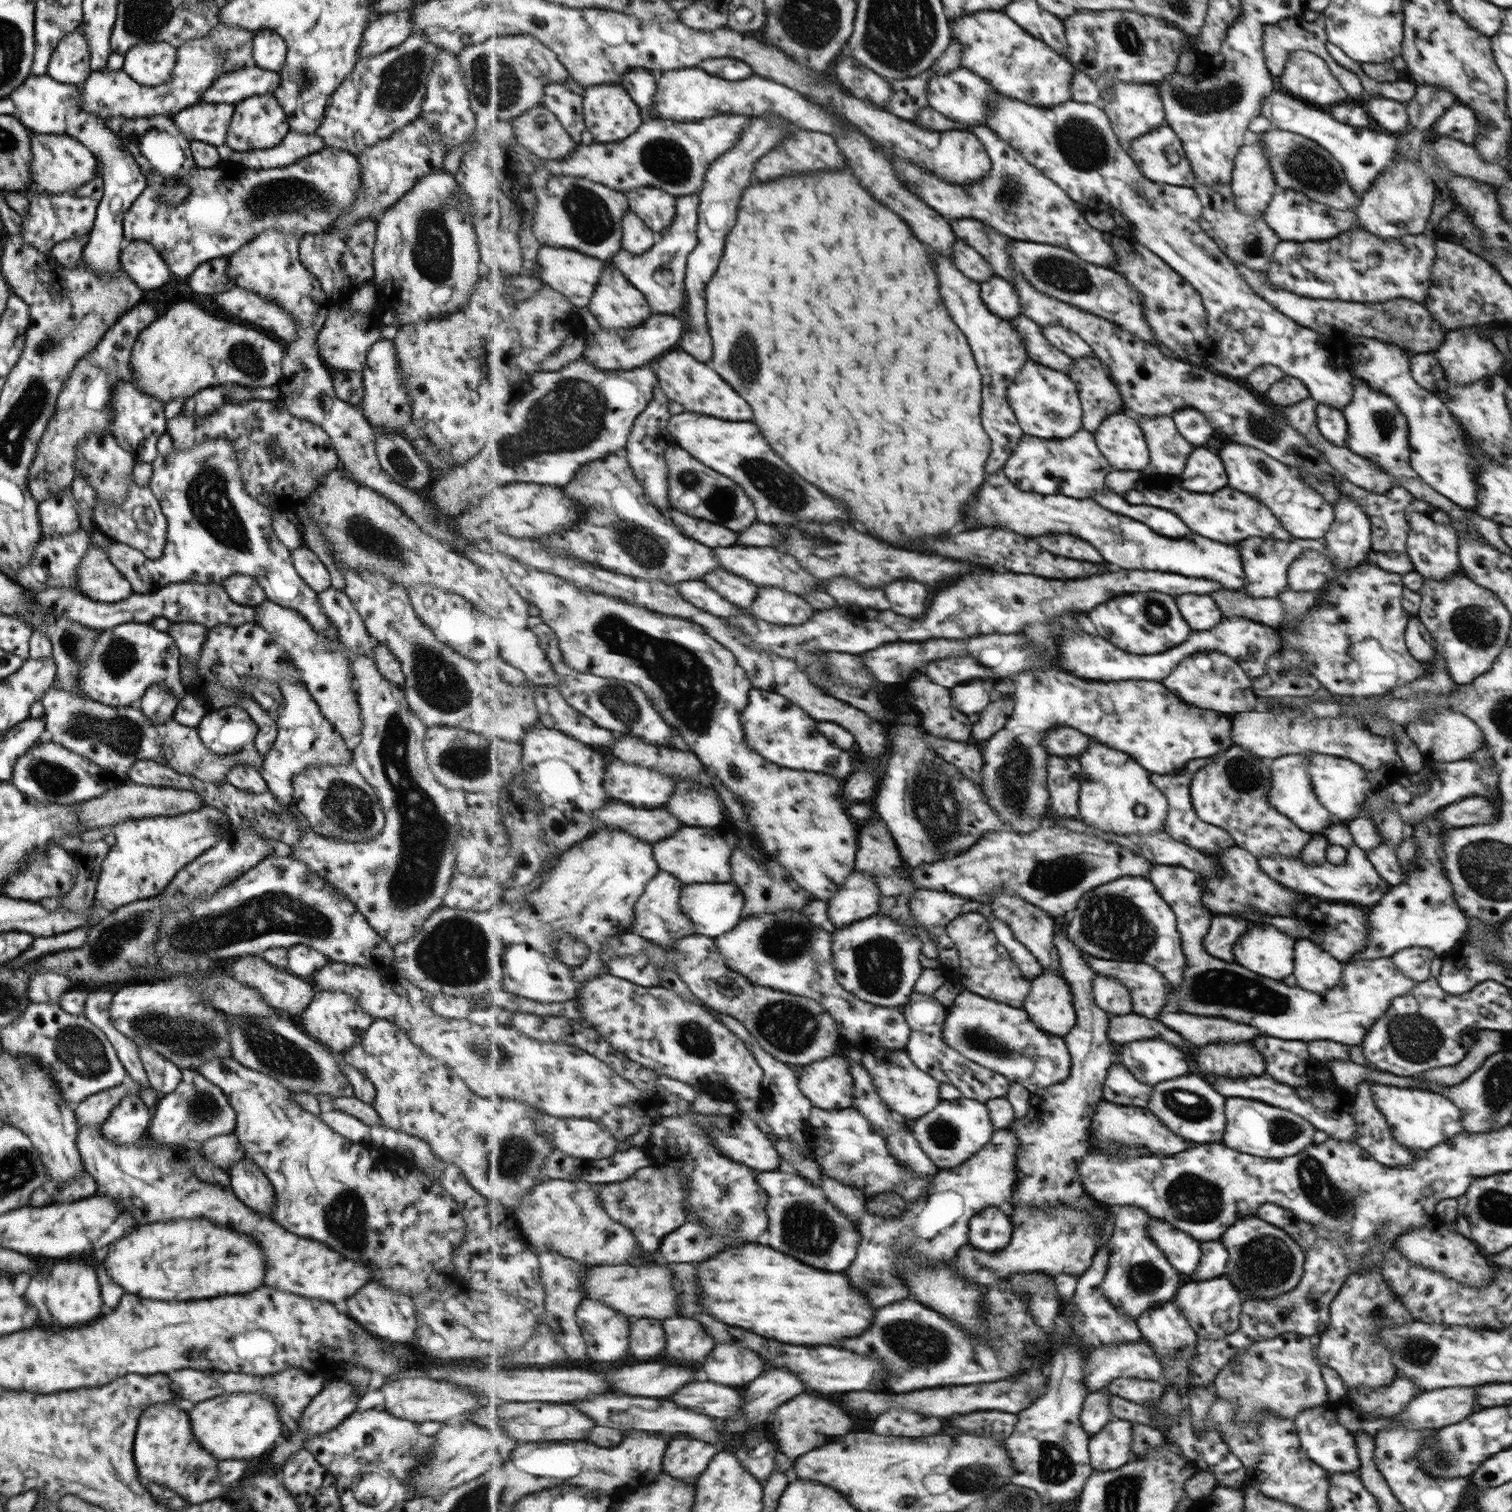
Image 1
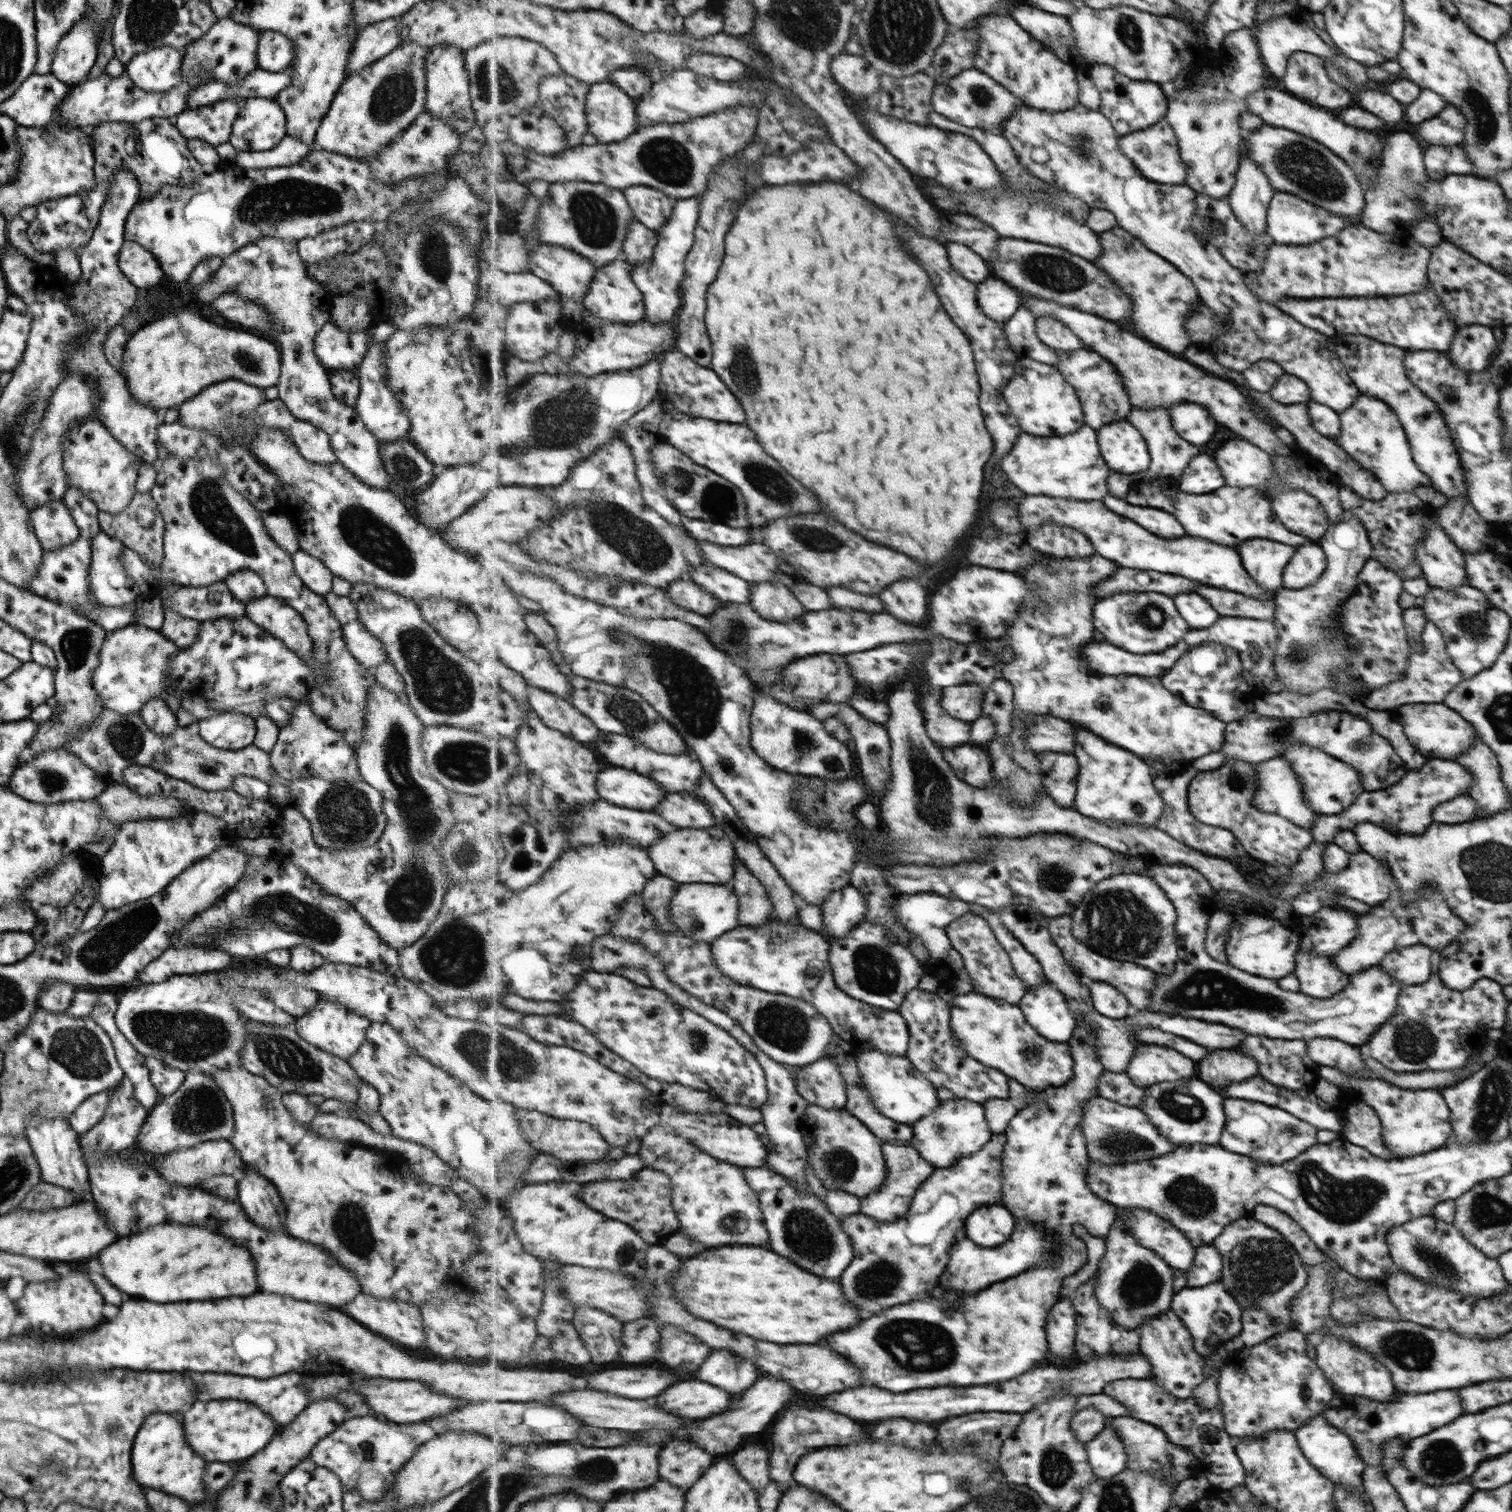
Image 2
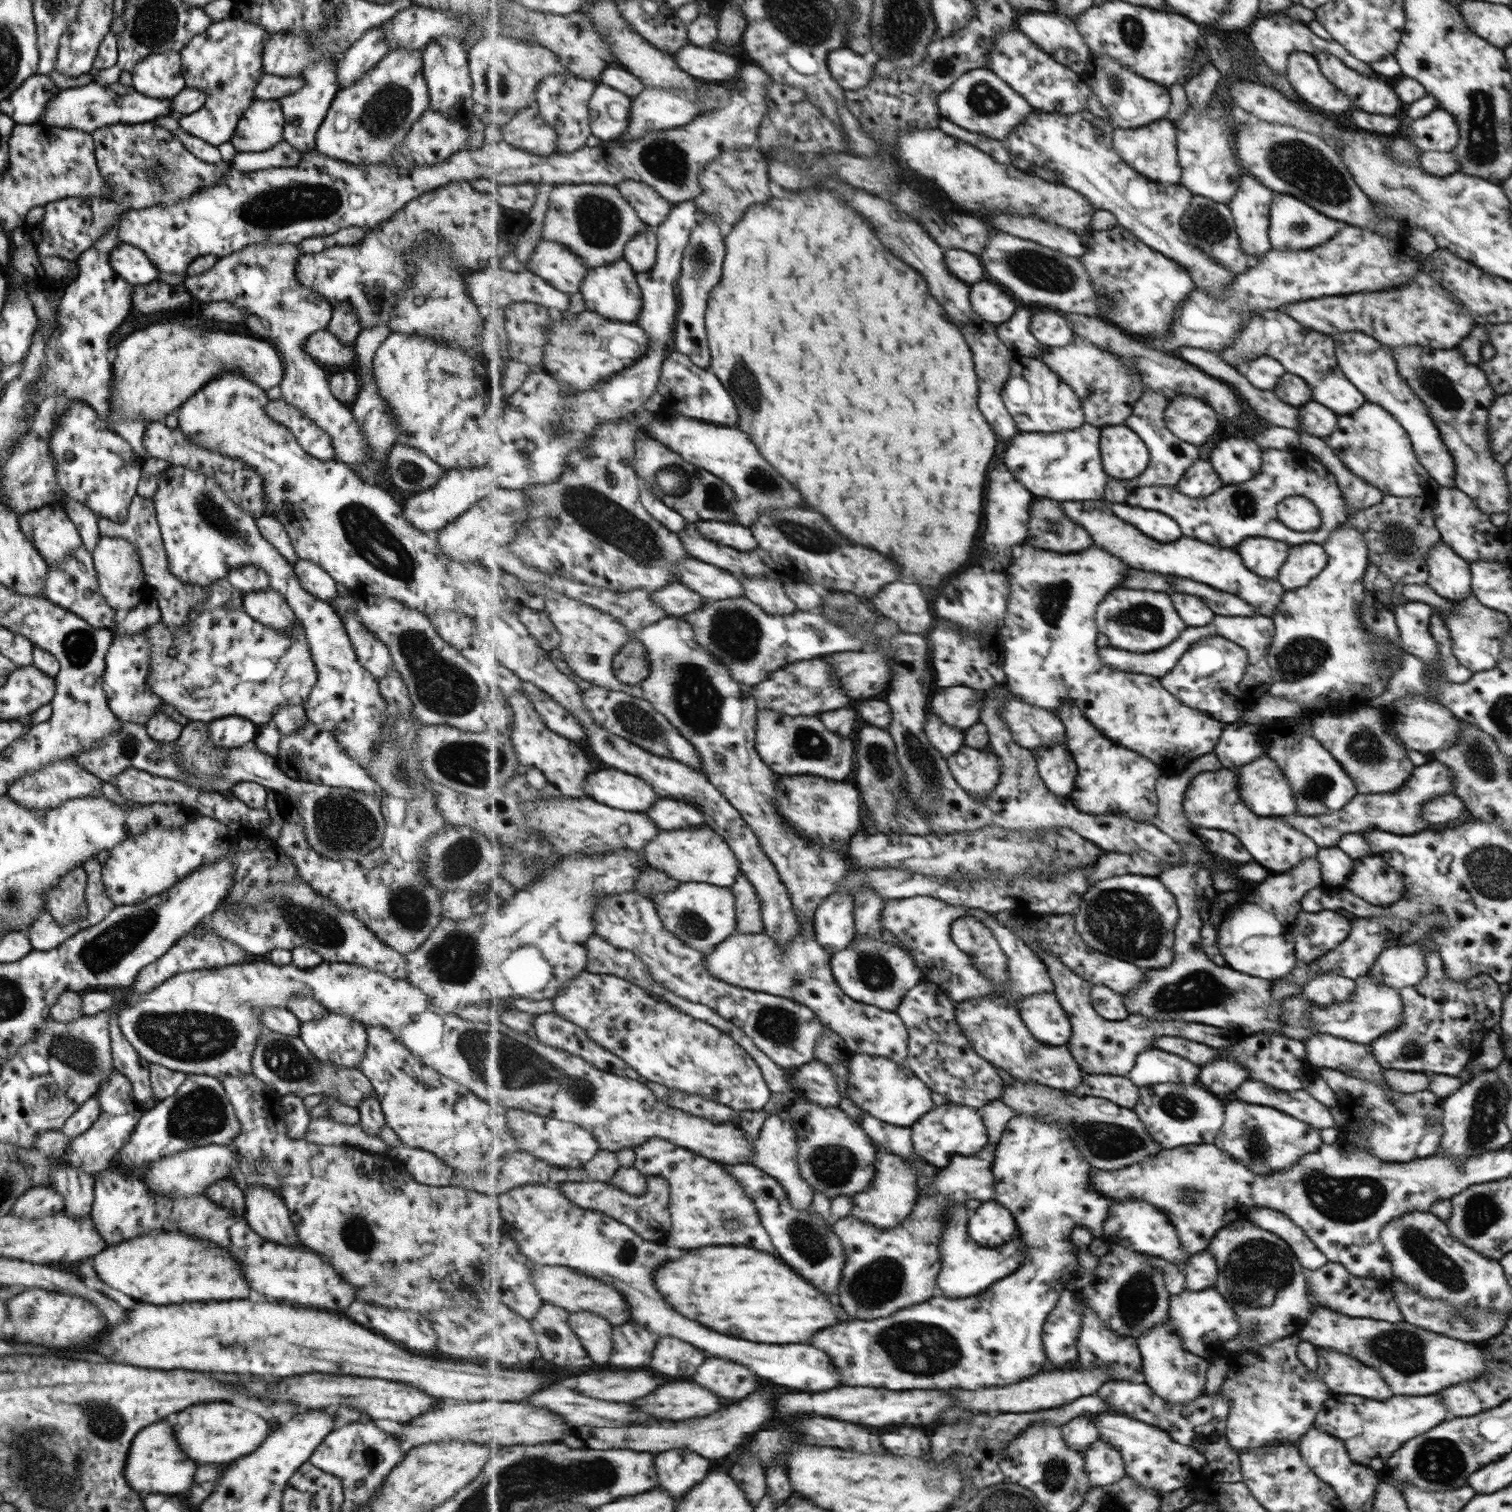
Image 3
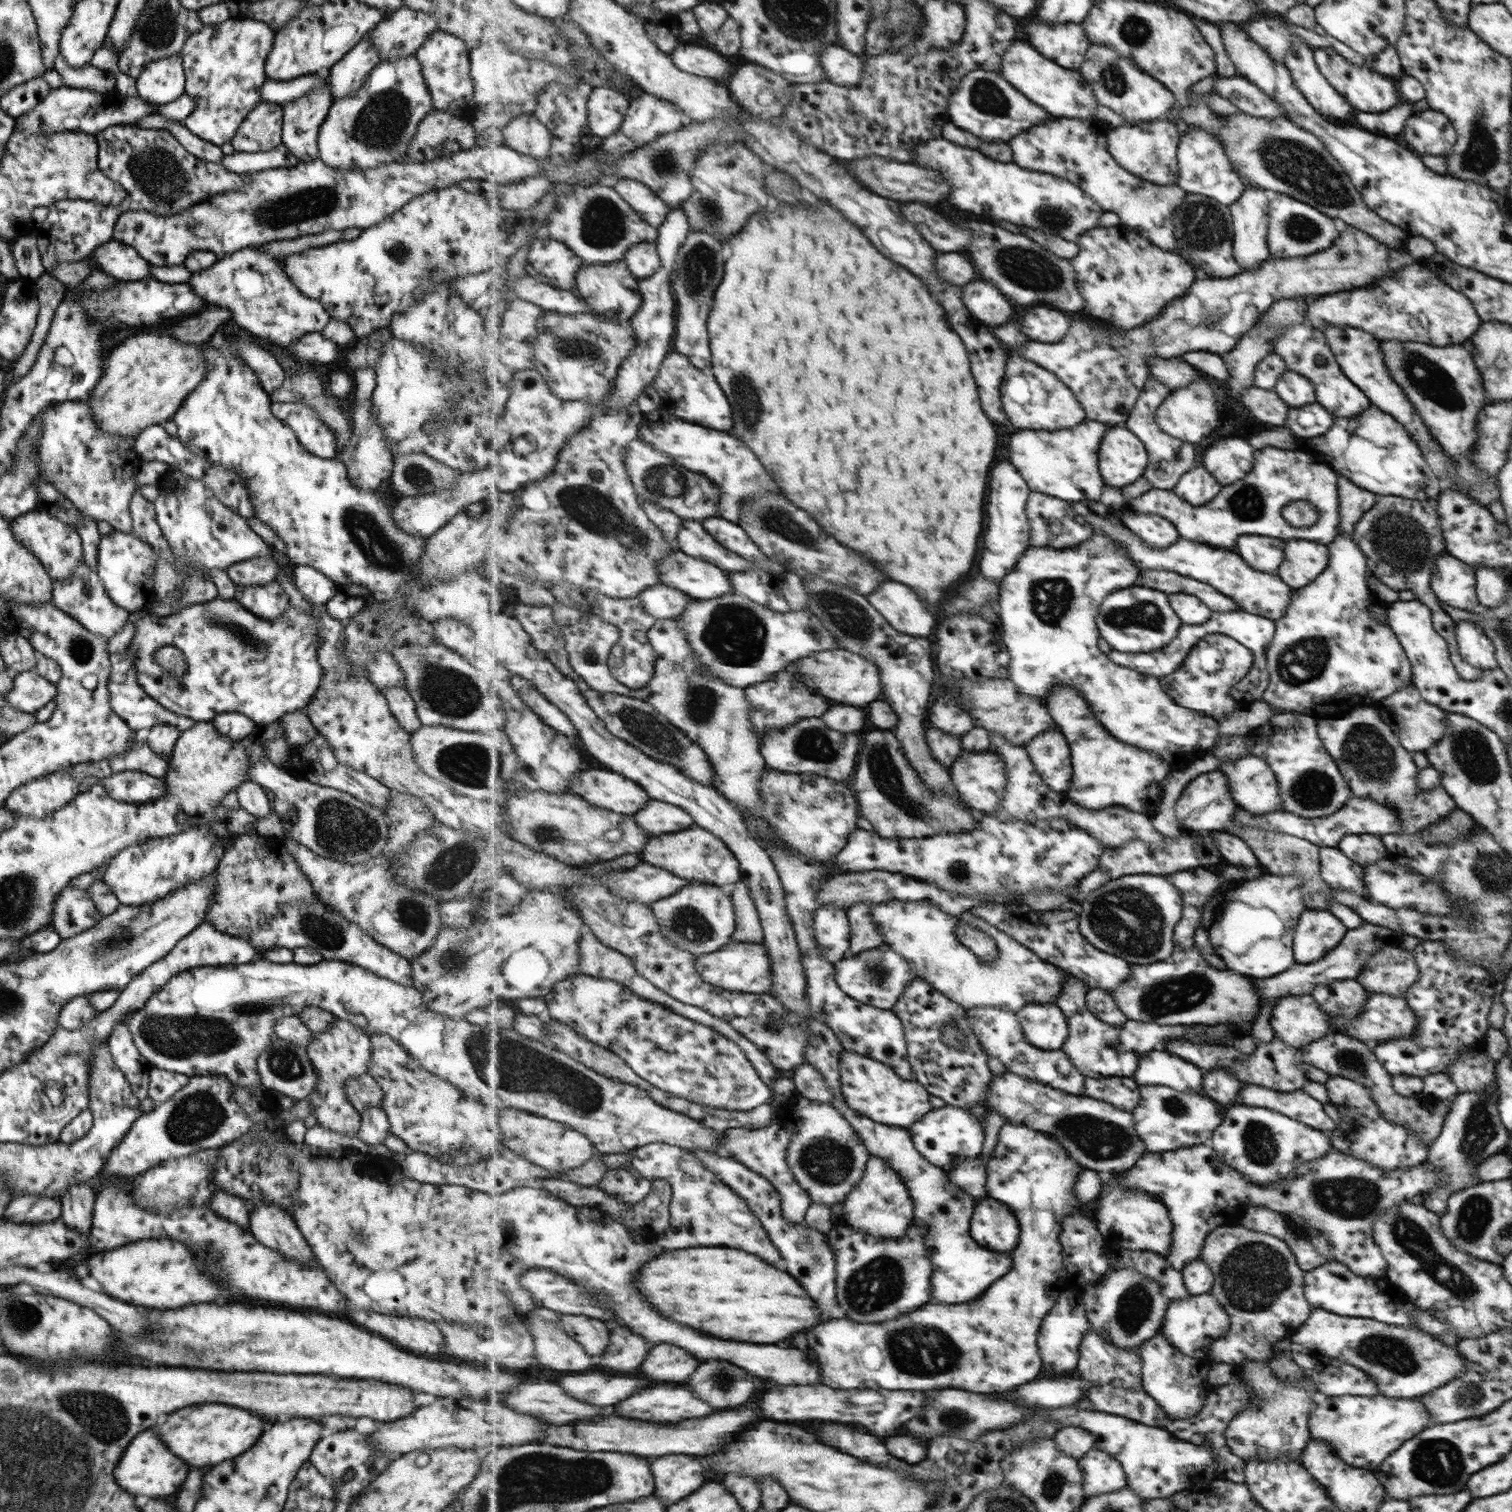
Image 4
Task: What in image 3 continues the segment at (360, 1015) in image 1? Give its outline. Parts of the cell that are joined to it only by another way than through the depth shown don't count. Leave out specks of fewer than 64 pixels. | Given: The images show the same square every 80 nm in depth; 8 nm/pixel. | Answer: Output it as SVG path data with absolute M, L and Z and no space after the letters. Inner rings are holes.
M325 1011L325 1017L317 1021L299 1022L299 1038L317 1060L332 1062L342 1068L357 1069L367 1044L366 1028L345 1016Z

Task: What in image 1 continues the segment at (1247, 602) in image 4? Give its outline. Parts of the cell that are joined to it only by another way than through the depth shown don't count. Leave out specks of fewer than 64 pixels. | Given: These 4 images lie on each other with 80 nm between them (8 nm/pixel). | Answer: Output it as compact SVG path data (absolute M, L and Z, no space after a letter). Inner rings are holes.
M1001 471L993 474L991 480L985 482L981 488L981 494L977 494L977 502L973 502L973 514L969 514L969 528L999 527L1027 536L1029 538L1041 538L1047 532L1061 532L1061 534L1075 534L1079 538L1085 538L1105 554L1105 560L1111 564L1119 564L1121 568L1129 570L1159 570L1159 572L1171 572L1181 576L1193 576L1193 578L1205 578L1213 580L1227 590L1239 591L1244 588L1244 570L1241 570L1242 560L1233 546L1225 546L1207 538L1201 538L1197 534L1189 534L1189 538L1171 540L1165 536L1149 532L1149 526L1143 522L1133 522L1133 518L1125 518L1121 514L1113 514L1111 510L1097 504L1093 498L1079 500L1064 494L1047 495L1023 492L1013 482L1009 482L1008 476Z

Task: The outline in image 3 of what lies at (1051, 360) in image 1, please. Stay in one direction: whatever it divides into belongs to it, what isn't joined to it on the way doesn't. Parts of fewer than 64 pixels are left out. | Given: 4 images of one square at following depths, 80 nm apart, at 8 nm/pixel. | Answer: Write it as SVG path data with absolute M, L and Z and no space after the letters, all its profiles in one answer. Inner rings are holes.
M1034 306L1018 308L1011 320L998 325L999 338L1017 356L1025 355L1028 357L1041 358L1045 351L1050 351L1050 347L1043 345L1030 330Z

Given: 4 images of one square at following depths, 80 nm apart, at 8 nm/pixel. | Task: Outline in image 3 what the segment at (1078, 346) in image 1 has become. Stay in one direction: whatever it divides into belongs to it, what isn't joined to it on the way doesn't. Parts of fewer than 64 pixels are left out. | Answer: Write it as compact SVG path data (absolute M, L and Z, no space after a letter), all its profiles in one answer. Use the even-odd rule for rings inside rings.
M1034 306L1030 330L1049 347L1069 346L1075 336L1070 320L1058 310Z

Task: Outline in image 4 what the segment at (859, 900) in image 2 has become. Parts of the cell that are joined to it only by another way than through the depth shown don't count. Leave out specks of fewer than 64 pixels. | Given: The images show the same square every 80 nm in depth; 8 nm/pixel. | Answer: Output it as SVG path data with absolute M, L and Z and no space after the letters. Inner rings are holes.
M823 905L816 912L814 923L821 956L833 964L845 960L852 948L852 924L847 909Z

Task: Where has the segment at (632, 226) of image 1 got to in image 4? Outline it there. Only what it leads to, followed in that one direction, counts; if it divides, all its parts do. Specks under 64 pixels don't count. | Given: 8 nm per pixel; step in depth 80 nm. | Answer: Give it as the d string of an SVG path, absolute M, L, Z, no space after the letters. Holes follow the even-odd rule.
M640 242L631 246L624 261L638 280L652 277L662 268L658 243L655 242Z

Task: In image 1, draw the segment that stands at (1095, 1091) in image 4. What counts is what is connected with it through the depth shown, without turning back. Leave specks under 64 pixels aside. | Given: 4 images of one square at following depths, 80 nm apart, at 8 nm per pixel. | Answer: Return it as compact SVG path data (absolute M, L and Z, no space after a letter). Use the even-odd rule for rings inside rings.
M1116 1063L1108 1072L1103 1087L1104 1098L1120 1105L1147 1107L1153 1085L1145 1084L1123 1064Z

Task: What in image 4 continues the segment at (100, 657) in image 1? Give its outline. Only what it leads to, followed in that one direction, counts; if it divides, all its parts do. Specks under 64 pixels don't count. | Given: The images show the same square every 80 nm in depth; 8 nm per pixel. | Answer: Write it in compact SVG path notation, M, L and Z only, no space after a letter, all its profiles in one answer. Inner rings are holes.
M124 647L123 652L114 652L108 655L110 662L110 671L107 676L107 690L109 693L109 704L111 710L123 722L126 722L132 731L136 730L149 730L156 724L166 724L167 726L175 727L179 732L187 730L193 726L194 720L192 718L181 717L174 712L163 708L156 700L149 698L143 690L137 685L135 681L135 671L132 665L132 652L128 652L128 647Z

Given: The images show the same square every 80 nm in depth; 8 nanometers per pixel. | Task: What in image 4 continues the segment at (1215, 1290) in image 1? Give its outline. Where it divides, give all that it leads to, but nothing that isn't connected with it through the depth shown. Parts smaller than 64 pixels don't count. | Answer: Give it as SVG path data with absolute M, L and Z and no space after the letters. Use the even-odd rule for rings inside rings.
M1206 1292L1169 1301L1159 1333L1163 1334L1185 1357L1206 1360L1209 1355L1209 1346L1213 1341L1224 1336L1229 1328L1231 1328L1231 1319L1227 1311L1216 1301L1215 1295Z

